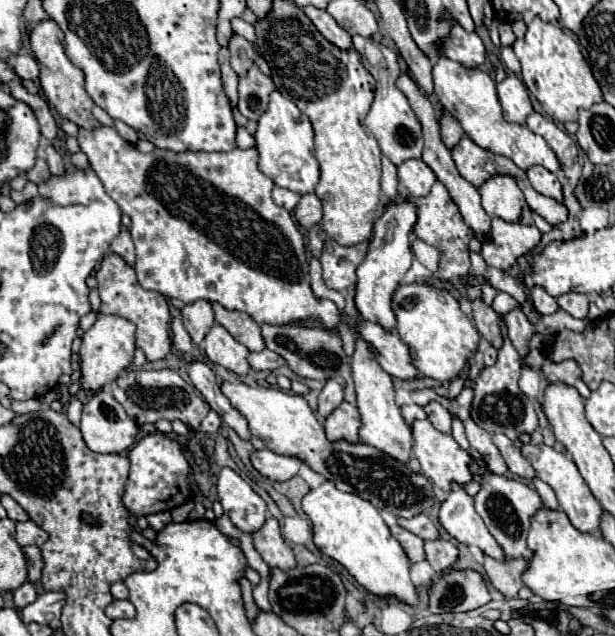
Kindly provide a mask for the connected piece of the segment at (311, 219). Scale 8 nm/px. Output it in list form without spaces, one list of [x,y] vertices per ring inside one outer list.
[[[304,194],[296,206],[296,220],[302,228],[312,228],[322,220],[322,202],[316,194]]]

